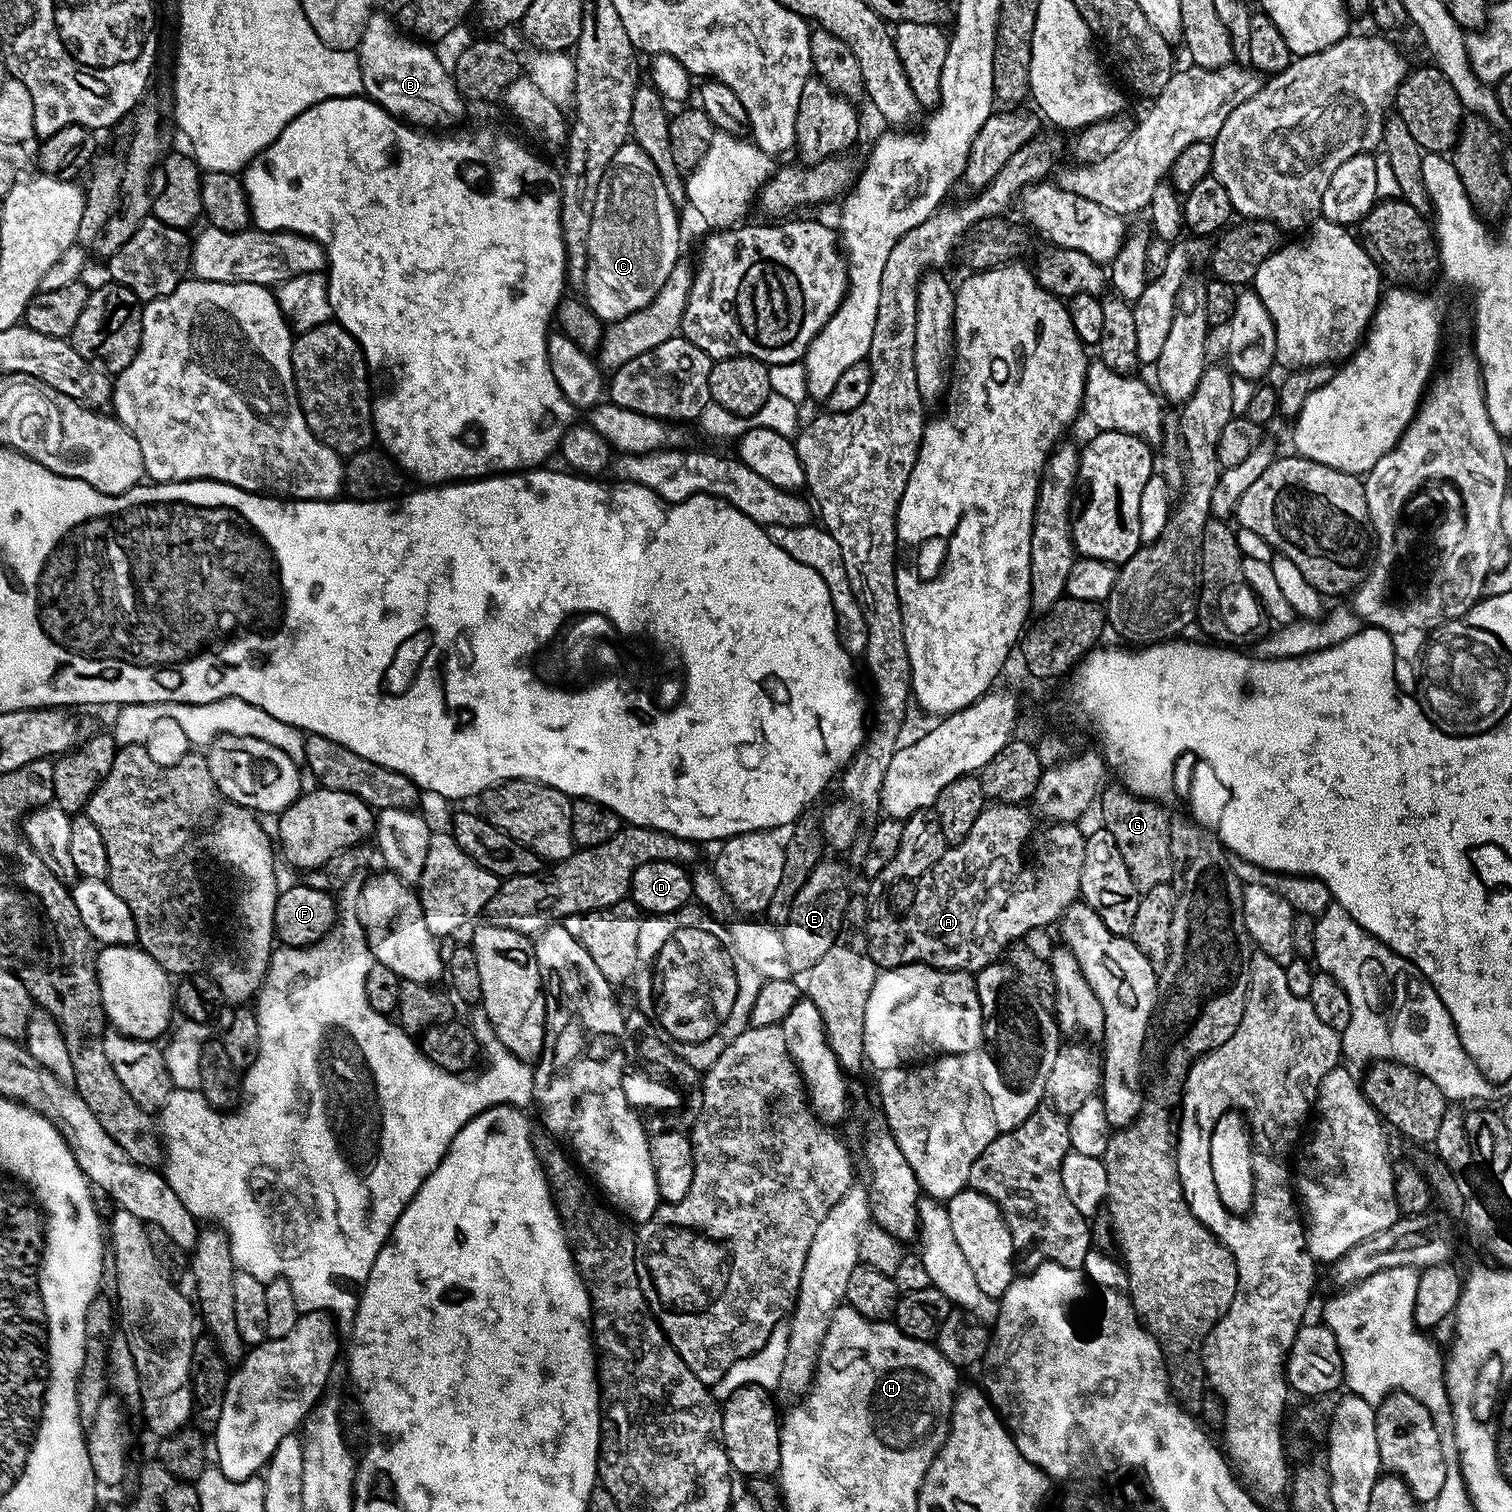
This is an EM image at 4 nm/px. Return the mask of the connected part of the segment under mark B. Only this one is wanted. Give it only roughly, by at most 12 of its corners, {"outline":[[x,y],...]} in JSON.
{"outline":[[373,14],[363,95],[413,126],[458,123],[466,101],[427,43]]}

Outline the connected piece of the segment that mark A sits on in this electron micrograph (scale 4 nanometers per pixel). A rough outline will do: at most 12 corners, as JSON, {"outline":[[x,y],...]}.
{"outline":[[989,803],[866,891],[877,969],[975,974],[1077,903],[1085,833]]}

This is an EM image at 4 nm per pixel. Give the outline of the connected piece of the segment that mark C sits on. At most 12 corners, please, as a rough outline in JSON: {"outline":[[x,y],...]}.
{"outline":[[622,145],[598,186],[582,296],[650,303],[681,259],[677,205]]}

